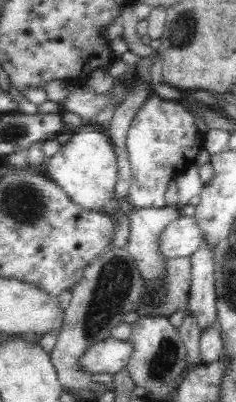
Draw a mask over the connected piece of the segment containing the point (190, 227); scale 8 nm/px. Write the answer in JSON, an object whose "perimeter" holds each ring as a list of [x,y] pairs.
{"perimeter":[[[181,216],[165,227],[159,248],[167,260],[190,258],[204,240],[203,232],[194,217]]]}

